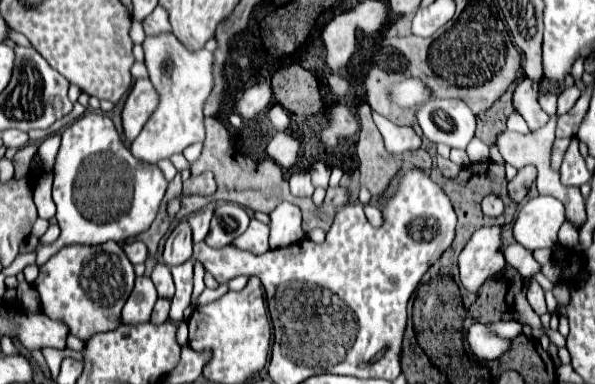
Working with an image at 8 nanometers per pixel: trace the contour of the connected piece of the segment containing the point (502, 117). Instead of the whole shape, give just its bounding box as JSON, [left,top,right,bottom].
[475,75,525,147]

